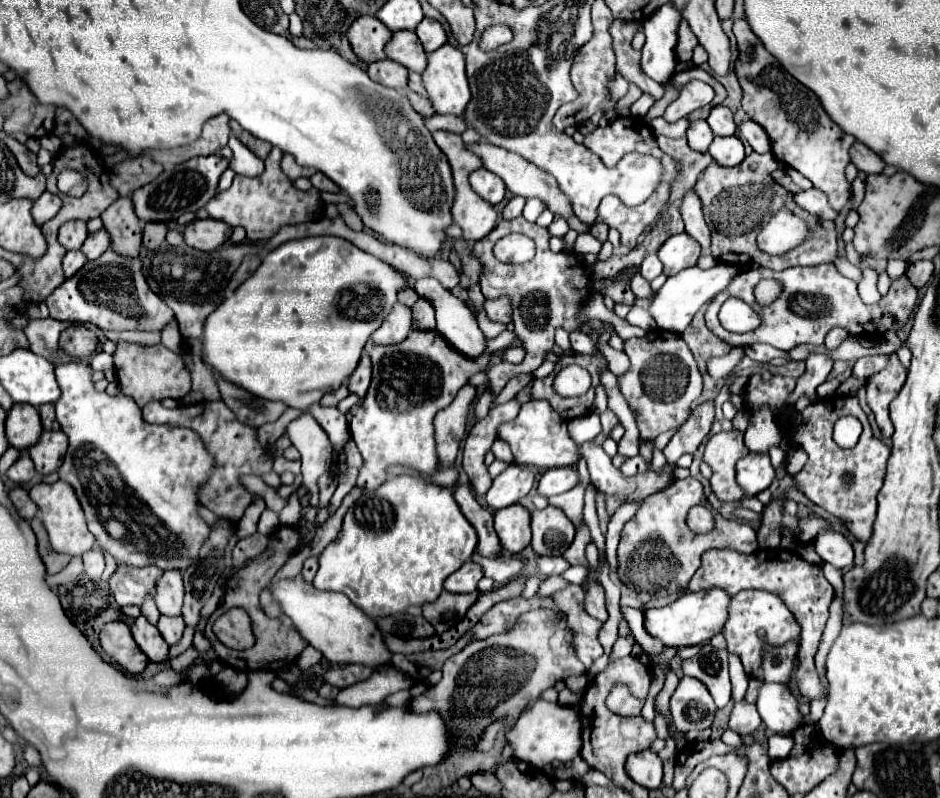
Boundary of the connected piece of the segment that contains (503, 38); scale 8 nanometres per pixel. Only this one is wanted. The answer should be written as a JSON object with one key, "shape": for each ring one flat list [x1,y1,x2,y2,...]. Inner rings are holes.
{"shape":[[490,26,482,34,484,36,480,38,480,50,484,50,484,52,496,50,498,46,502,46,502,44,512,40,512,30,508,26]]}

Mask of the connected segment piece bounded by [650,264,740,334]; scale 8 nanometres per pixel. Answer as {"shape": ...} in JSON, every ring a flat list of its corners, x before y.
{"shape":[[716,264,710,270,702,270,698,266,692,266,692,268,686,268,686,270,678,272,676,276,670,276,666,280,666,284,650,300,650,314,656,320,658,328,682,334,684,328,692,322,692,316,704,304,708,304,720,290,724,290,734,280,736,274,740,274,740,268,736,268,732,264]]}

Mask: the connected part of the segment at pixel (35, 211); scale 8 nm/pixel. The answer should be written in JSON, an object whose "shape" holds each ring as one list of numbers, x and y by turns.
{"shape":[[44,192,32,206,32,218,38,226,42,226,50,218,54,218,60,208,62,208,62,200,50,192]]}

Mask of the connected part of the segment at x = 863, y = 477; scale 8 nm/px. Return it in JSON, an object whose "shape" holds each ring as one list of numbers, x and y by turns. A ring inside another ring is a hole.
{"shape":[[752,376,746,384,746,394,748,394,746,396,746,406,750,410,760,408,762,404,772,406,776,418,786,426,786,434,788,434,790,442,794,446,804,448,806,454,808,454,808,462,802,468,802,472,794,476,794,482,800,484,804,494,814,504,818,504,826,512,838,516,848,526,850,534,856,540,866,544,872,536,872,524,874,524,874,518,876,518,876,494,884,484,886,462,888,462,888,456,890,456,890,448,872,434,868,418,866,418,864,410,860,408,858,400,854,396,834,394,830,398,816,400,802,414,796,412,790,406,786,408,786,396,794,390,794,384,796,384,796,380,784,378,784,376,774,376,768,382,760,380,760,376],[846,414,856,416,864,426,862,436,860,436,860,440,854,448,842,448,832,438,834,422,840,416,846,416],[846,472,850,472,854,476,850,484,846,484,844,478,842,478]]}

